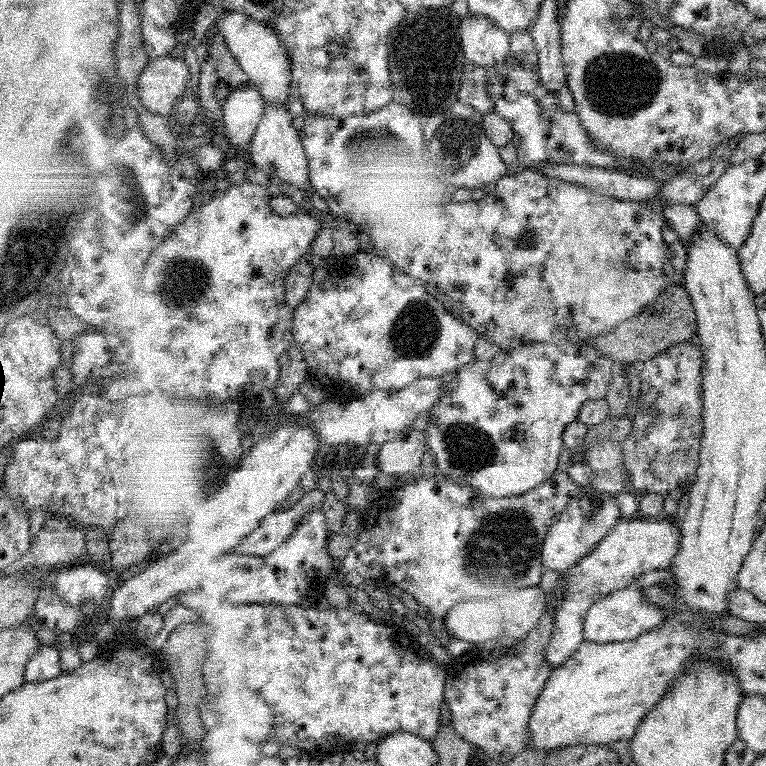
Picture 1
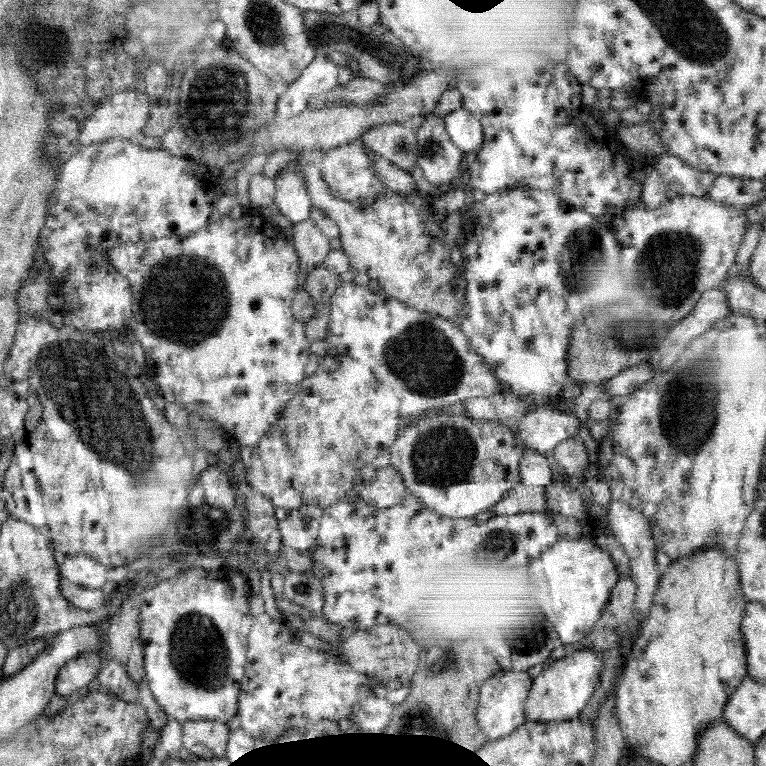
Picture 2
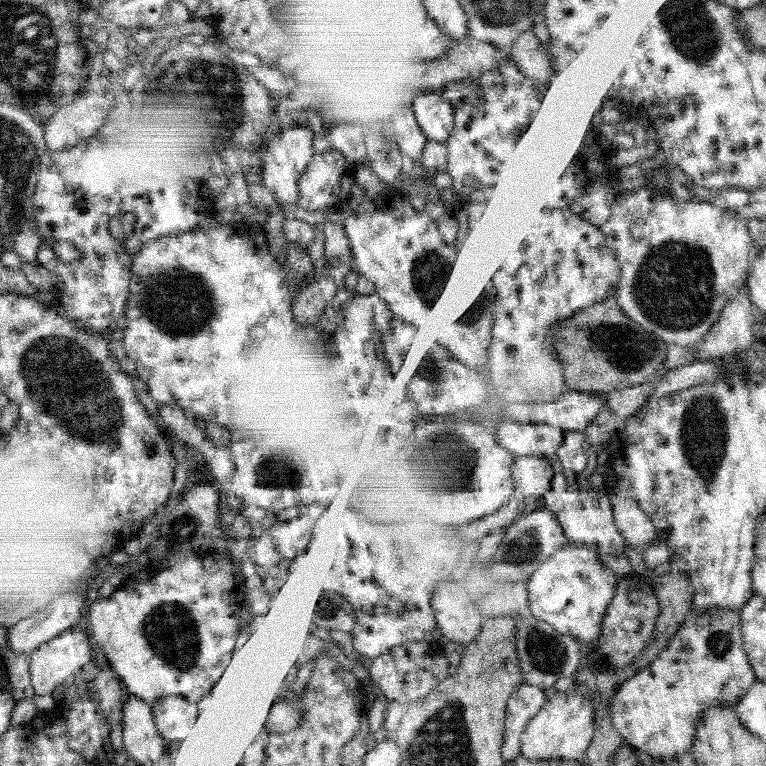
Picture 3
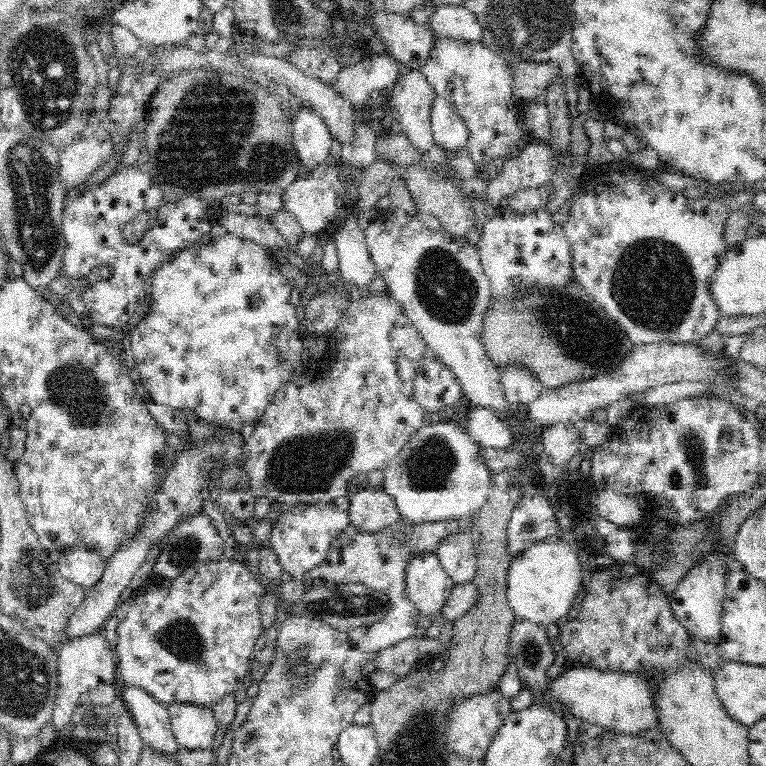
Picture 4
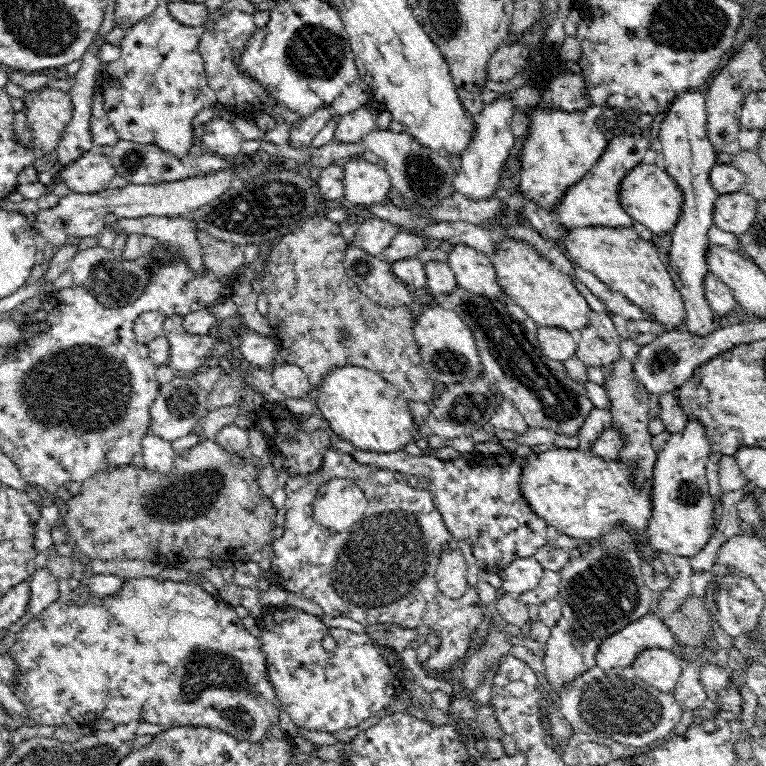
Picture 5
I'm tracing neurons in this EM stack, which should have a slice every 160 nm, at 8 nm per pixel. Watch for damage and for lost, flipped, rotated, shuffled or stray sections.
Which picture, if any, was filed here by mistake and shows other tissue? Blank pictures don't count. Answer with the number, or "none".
5

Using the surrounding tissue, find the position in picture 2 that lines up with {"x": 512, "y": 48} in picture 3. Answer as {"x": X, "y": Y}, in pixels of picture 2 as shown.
{"x": 539, "y": 64}

